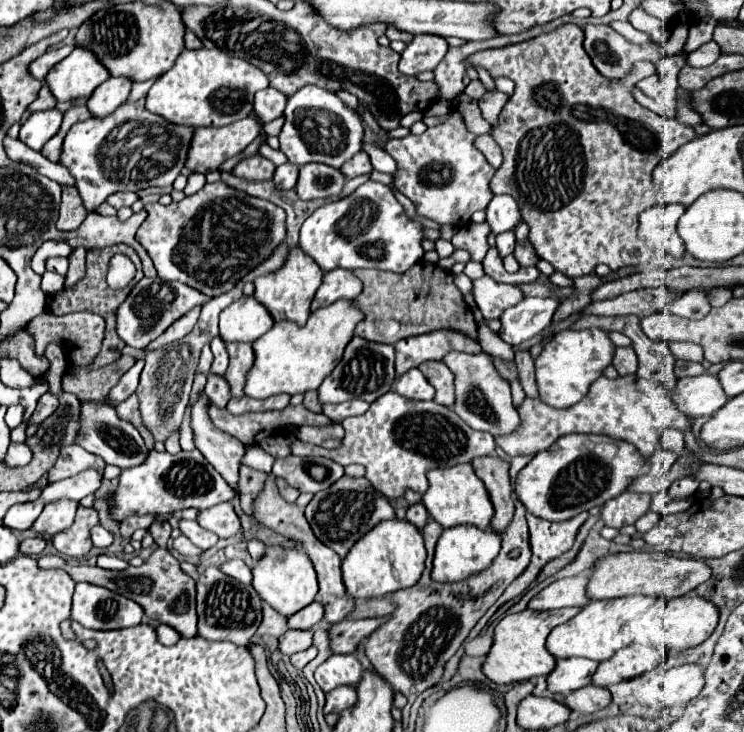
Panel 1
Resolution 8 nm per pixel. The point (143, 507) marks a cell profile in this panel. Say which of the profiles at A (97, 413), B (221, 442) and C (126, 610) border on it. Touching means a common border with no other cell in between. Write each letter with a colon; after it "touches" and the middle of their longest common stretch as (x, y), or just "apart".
A: touches (138, 464)
B: touches (216, 470)
C: apart

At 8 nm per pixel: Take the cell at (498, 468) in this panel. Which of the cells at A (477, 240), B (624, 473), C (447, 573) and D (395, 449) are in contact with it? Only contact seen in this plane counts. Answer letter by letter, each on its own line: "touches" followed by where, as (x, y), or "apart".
A: apart
B: touches (513, 491)
C: touches (494, 531)
D: touches (483, 456)

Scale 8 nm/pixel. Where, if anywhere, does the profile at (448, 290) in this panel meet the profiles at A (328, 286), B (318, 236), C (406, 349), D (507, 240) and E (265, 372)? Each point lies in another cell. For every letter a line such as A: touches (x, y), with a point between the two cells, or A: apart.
A: touches (360, 281)
B: touches (388, 271)
C: touches (437, 329)
D: apart
E: touches (360, 311)

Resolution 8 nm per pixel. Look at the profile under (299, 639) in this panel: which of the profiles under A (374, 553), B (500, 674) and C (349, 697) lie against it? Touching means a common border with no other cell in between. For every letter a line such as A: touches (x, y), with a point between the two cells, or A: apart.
A: apart
B: apart
C: apart

